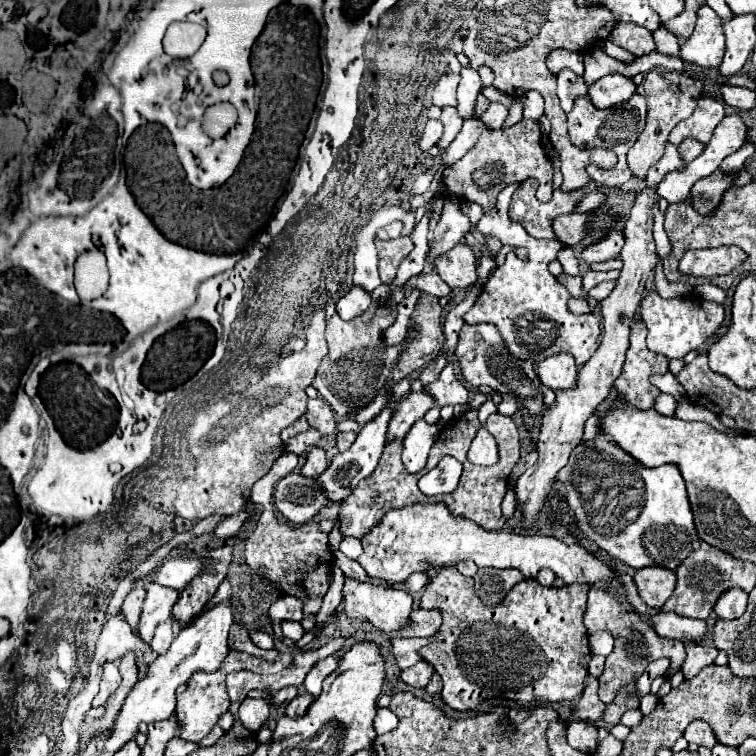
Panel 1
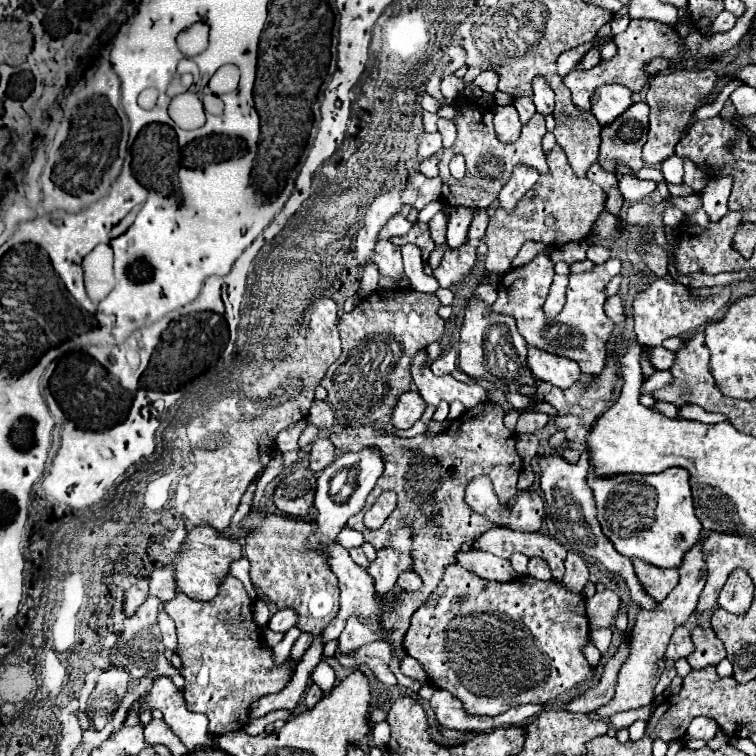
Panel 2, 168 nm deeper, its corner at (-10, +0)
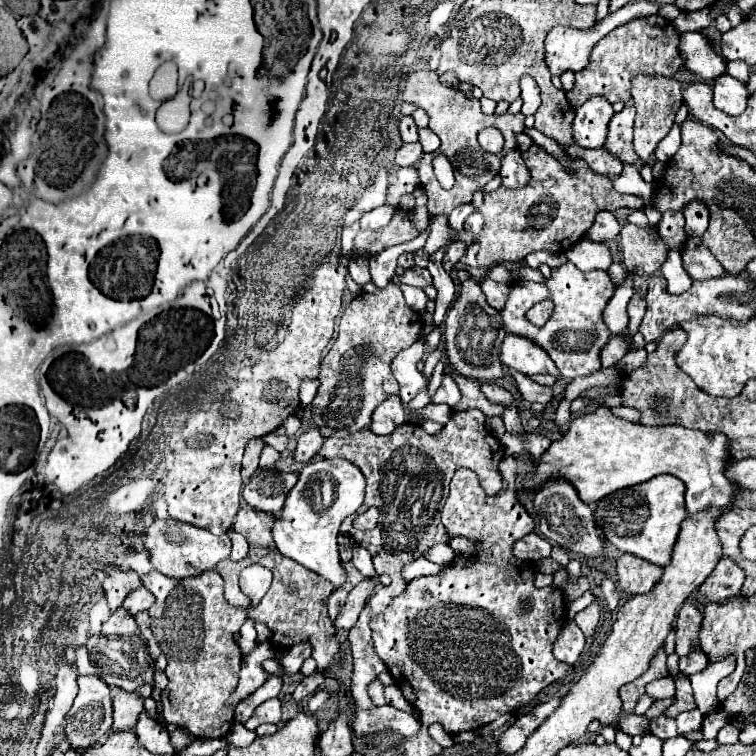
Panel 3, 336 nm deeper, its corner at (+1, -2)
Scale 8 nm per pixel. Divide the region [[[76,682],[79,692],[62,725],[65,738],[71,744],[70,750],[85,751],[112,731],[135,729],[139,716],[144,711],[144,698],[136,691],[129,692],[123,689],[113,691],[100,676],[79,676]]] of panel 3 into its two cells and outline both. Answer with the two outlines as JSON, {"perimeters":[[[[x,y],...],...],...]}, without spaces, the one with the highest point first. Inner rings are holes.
{"perimeters":[[[[79,676],[76,682],[79,692],[77,692],[69,712],[65,715],[62,728],[65,738],[71,744],[70,750],[85,751],[91,749],[91,746],[95,746],[101,738],[105,738],[112,732],[113,689],[100,676]]],[[[123,689],[113,691],[112,695],[112,731],[134,730],[141,712],[144,711],[144,698],[136,691]]]]}

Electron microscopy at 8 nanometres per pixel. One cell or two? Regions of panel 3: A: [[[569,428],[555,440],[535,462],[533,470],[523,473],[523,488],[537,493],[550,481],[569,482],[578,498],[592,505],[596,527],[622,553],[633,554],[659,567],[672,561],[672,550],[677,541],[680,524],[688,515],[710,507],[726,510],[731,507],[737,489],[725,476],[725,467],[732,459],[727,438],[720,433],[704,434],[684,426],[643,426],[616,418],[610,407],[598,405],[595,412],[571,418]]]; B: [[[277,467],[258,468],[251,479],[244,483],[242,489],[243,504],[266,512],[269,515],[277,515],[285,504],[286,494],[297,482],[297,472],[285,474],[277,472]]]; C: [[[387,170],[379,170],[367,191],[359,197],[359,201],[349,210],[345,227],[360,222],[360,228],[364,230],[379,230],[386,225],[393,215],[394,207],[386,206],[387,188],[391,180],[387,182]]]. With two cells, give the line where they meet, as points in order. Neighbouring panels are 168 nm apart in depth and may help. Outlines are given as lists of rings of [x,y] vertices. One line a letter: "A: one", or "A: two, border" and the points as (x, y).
A: two, border (594, 506), (617, 489), (669, 473), (683, 484), (688, 514)
B: one
C: two, border (385, 204), (383, 203), (369, 209), (359, 221)

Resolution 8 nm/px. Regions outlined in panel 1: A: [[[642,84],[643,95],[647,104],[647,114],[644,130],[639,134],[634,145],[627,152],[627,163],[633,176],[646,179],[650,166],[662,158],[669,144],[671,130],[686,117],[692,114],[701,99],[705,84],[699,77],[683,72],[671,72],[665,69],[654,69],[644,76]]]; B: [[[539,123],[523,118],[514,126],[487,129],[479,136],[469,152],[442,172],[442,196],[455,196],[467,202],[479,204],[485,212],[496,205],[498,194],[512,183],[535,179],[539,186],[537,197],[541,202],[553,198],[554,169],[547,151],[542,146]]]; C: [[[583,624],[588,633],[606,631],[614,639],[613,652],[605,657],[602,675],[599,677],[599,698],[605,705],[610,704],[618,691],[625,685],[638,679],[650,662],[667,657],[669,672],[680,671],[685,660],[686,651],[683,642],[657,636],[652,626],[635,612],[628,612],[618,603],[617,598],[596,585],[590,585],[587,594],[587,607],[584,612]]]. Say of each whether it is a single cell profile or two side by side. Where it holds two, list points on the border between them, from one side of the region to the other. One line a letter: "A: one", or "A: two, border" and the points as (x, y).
A: one
B: one
C: one

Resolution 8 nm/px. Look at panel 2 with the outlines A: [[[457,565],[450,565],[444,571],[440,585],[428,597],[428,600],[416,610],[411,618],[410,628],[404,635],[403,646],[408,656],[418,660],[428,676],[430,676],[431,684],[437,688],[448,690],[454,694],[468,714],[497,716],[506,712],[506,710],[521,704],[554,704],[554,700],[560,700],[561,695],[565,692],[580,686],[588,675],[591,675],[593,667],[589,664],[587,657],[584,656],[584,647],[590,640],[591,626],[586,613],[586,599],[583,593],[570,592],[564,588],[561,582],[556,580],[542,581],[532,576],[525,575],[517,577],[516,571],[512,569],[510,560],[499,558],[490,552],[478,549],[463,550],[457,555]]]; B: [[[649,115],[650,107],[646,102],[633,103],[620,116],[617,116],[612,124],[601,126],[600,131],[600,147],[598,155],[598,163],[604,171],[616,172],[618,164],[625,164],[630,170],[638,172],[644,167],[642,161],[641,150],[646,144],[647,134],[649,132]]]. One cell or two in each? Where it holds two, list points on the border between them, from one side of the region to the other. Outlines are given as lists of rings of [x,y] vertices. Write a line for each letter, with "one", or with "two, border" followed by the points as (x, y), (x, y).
A: two, border (458, 564), (461, 564), (469, 571), (473, 571), (483, 579), (507, 581), (516, 577)
B: one

